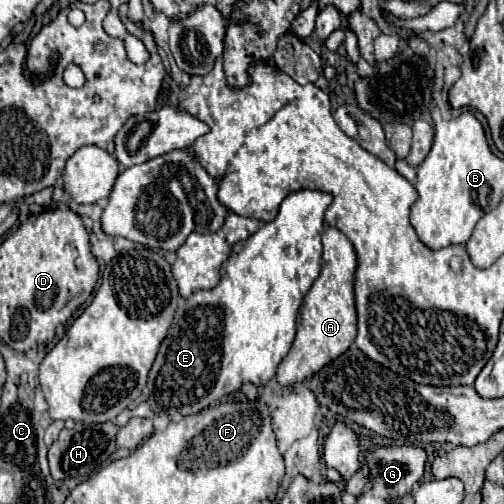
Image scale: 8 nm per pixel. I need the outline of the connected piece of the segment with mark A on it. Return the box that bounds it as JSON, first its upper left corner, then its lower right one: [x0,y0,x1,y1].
[276,227,356,385]

